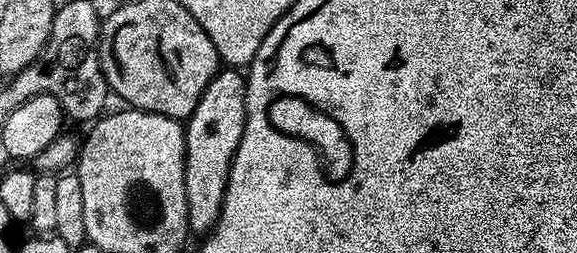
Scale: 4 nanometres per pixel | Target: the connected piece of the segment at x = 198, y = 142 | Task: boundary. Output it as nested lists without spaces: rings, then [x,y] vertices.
[[[220,69],[200,96],[196,110],[185,122],[187,157],[184,160],[184,186],[188,224],[195,234],[206,235],[219,221],[223,197],[227,194],[227,177],[231,175],[231,161],[241,144],[246,123],[247,79],[238,69]]]

